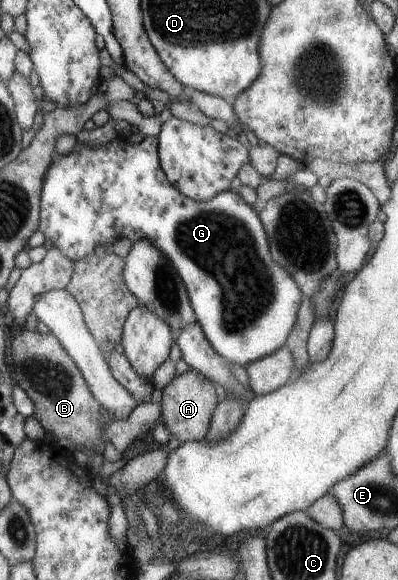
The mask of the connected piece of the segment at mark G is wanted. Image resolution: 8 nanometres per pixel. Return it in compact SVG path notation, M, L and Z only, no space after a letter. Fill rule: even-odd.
M119 133L107 145L98 145L97 147L89 147L81 142L75 142L73 149L61 155L58 159L54 159L45 175L43 176L43 185L41 188L40 197L40 222L38 230L43 235L50 239L53 246L59 248L63 255L69 257L70 260L77 260L90 256L95 251L97 245L103 247L107 243L115 243L115 241L125 237L129 238L134 244L137 240L149 240L158 250L163 252L165 257L168 257L172 264L177 268L181 279L183 279L188 291L188 297L192 305L192 309L196 313L197 323L201 326L205 337L209 340L212 348L219 353L221 357L229 363L239 363L241 366L246 366L259 358L272 354L286 343L288 335L291 333L295 325L298 311L301 302L304 300L300 285L283 269L282 265L276 264L272 258L269 247L268 237L259 219L259 209L247 204L239 192L229 188L228 190L216 193L213 197L205 201L192 200L190 197L184 196L168 179L165 172L161 169L160 159L158 156L157 138L153 136L145 136L143 141L137 144L132 144L127 141L127 135Z

